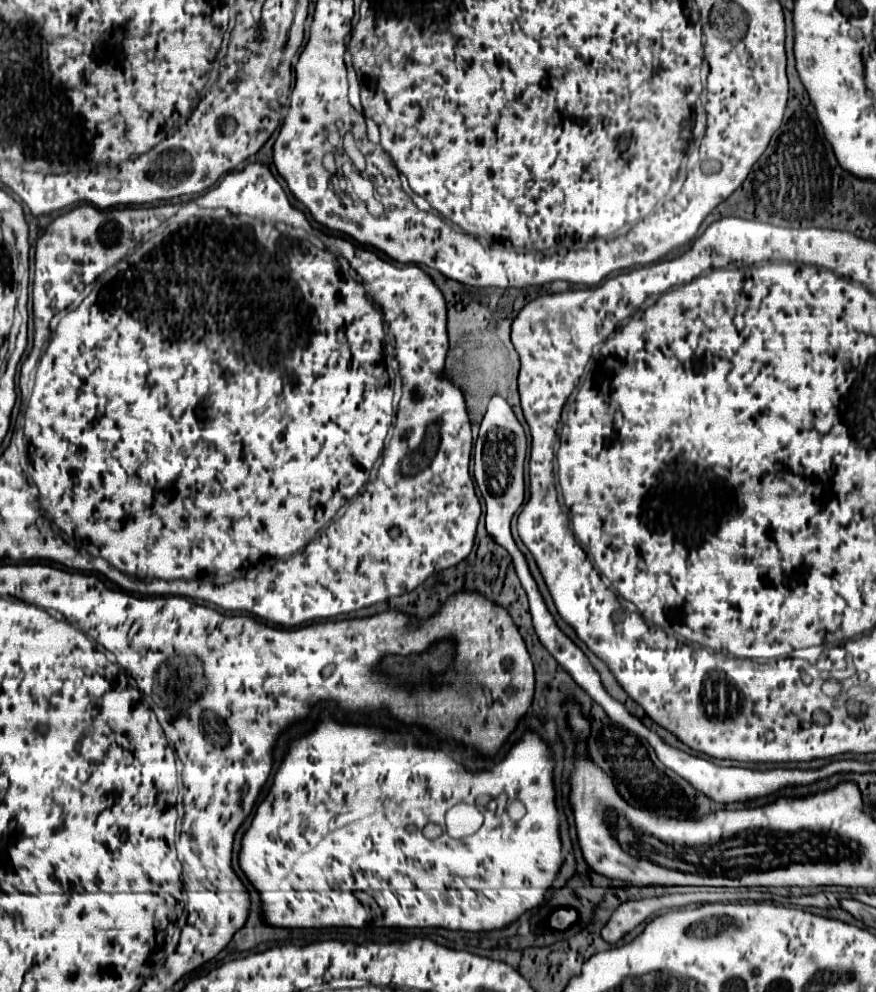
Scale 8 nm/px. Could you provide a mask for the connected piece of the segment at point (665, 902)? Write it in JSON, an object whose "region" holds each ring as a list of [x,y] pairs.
{"region":[[[678,893],[678,895],[662,895],[640,901],[626,901],[614,911],[612,919],[604,925],[602,937],[604,941],[616,945],[634,927],[638,927],[650,915],[662,911],[664,907],[686,907],[690,903],[706,903],[706,901],[708,901],[706,893]]]}

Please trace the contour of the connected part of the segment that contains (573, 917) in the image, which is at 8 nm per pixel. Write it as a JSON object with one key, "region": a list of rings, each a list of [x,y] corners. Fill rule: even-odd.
{"region":[[[558,908],[551,913],[548,921],[552,923],[554,930],[563,931],[578,921],[578,911],[573,908]]]}

